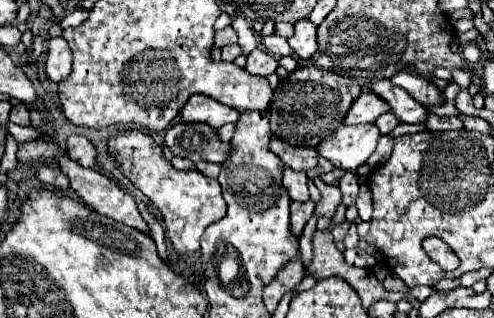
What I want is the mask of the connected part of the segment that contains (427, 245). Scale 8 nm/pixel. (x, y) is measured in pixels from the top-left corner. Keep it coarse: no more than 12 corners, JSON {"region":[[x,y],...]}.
{"region":[[428,238],[424,250],[452,272],[460,266],[456,254],[438,238]]}

